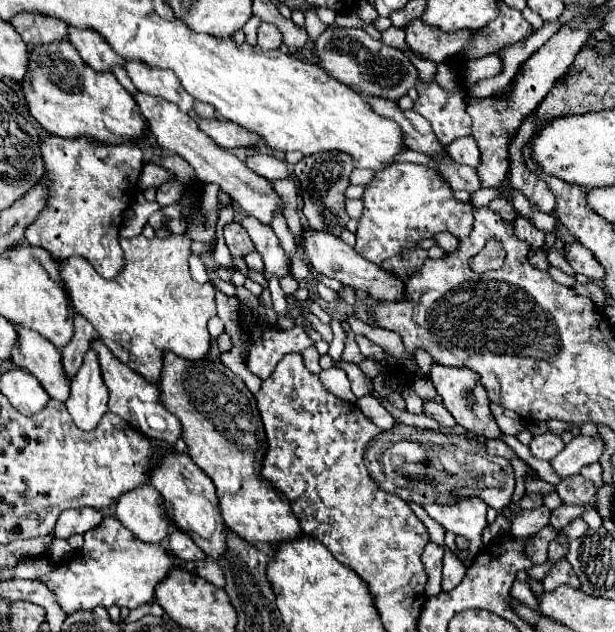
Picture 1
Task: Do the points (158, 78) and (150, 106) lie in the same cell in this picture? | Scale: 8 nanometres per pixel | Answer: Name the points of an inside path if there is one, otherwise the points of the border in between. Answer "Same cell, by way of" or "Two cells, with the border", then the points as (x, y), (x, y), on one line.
Two cells, with the border (138, 91), (147, 93), (148, 95), (153, 95), (154, 97), (161, 97), (167, 99), (168, 101), (175, 103), (180, 108), (180, 111), (193, 115)

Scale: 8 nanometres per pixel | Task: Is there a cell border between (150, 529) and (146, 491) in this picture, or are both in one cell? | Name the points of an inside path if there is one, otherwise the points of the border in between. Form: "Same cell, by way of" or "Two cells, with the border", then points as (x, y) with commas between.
Same cell, by way of (148, 511), (139, 498)

